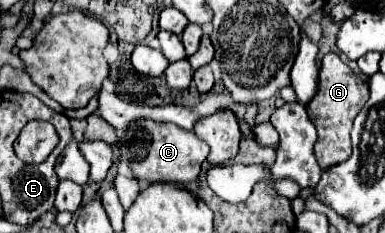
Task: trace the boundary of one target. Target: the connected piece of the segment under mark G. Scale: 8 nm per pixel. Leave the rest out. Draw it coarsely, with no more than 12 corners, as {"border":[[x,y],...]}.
{"border":[[336,53],[306,105],[322,169],[344,161],[368,83]]}

